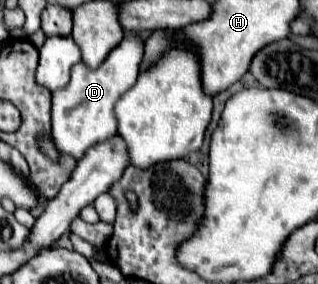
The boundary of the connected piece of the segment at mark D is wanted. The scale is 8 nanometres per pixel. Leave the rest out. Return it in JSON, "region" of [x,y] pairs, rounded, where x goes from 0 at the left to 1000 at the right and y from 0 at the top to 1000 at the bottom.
{"region":[[[390,130],[384,151],[346,180],[308,243],[277,243],[270,229],[239,222],[208,313],[164,327],[164,496],[182,539],[252,567],[283,518],[346,489],[365,468],[358,363],[434,278],[447,158],[453,144],[434,130]]]}

